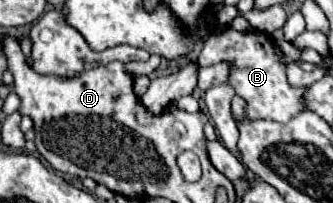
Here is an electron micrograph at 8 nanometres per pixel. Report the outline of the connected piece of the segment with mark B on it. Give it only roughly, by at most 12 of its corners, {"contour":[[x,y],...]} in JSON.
{"contour":[[258,31],[206,39],[198,65],[232,61],[248,117],[288,121],[304,89]]}

